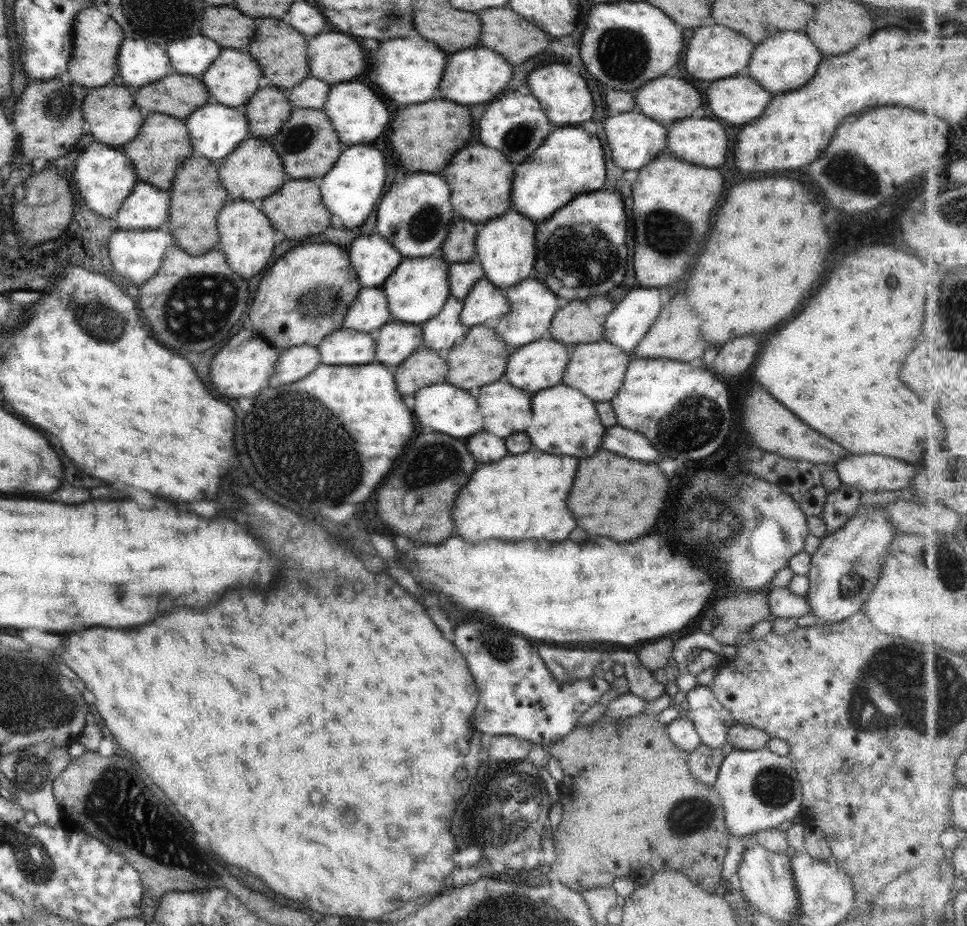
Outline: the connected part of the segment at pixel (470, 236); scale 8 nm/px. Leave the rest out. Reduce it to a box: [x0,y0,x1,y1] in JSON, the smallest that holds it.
[440,218,478,263]

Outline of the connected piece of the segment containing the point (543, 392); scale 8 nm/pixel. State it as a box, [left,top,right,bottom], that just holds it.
[525,383,604,456]

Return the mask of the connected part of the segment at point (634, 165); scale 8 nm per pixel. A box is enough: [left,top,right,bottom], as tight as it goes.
[602,110,666,170]

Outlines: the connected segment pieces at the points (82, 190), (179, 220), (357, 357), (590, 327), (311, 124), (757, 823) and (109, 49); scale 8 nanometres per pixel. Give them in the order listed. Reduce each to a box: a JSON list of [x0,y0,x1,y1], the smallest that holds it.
[[71,141,138,220],[167,154,227,256],[316,328,373,366],[547,296,613,345],[267,109,344,181],[712,748,802,839],[66,6,124,90]]

